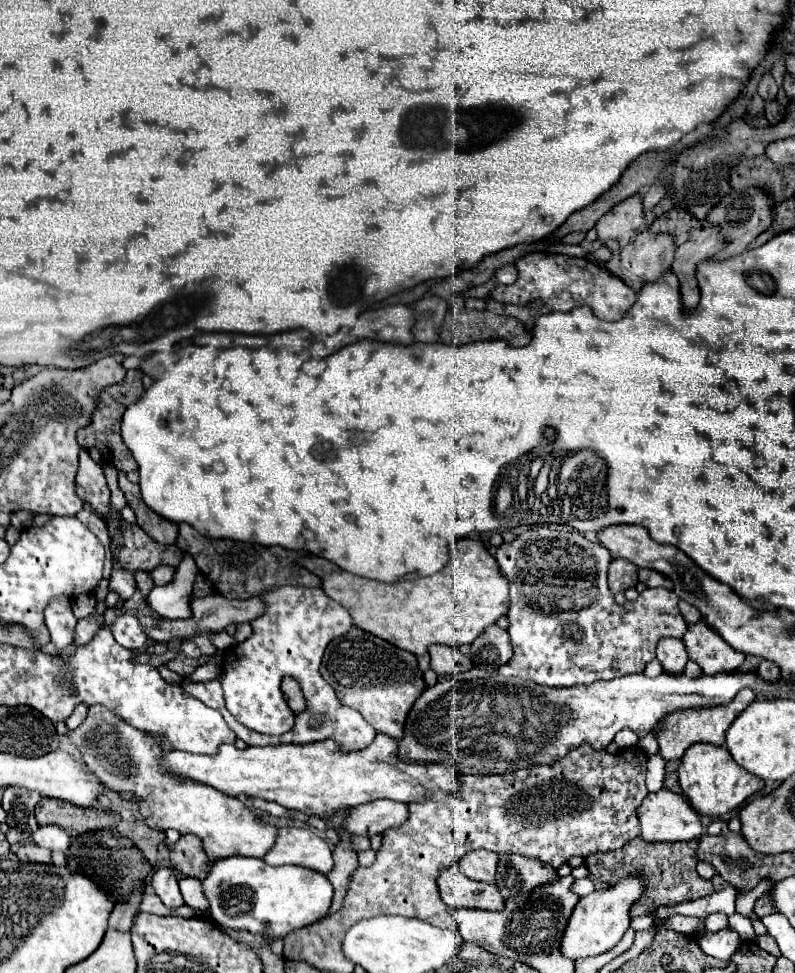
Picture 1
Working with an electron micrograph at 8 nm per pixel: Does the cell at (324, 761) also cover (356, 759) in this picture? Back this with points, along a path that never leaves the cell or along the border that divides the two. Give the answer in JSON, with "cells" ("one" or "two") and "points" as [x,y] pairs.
{"cells":"one","points":[[339,763]]}

